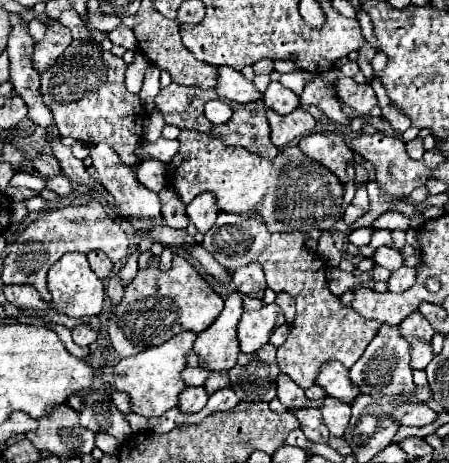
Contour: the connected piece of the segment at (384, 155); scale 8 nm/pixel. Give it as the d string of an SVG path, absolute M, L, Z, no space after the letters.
M375 132L375 134L359 134L351 140L351 148L355 152L359 152L363 158L367 158L375 168L377 168L377 186L395 196L397 200L401 200L403 196L409 196L411 190L423 186L427 182L427 178L431 176L431 172L425 168L423 162L415 162L409 158L407 154L407 148L405 148L405 142L397 136L387 136L383 132Z

